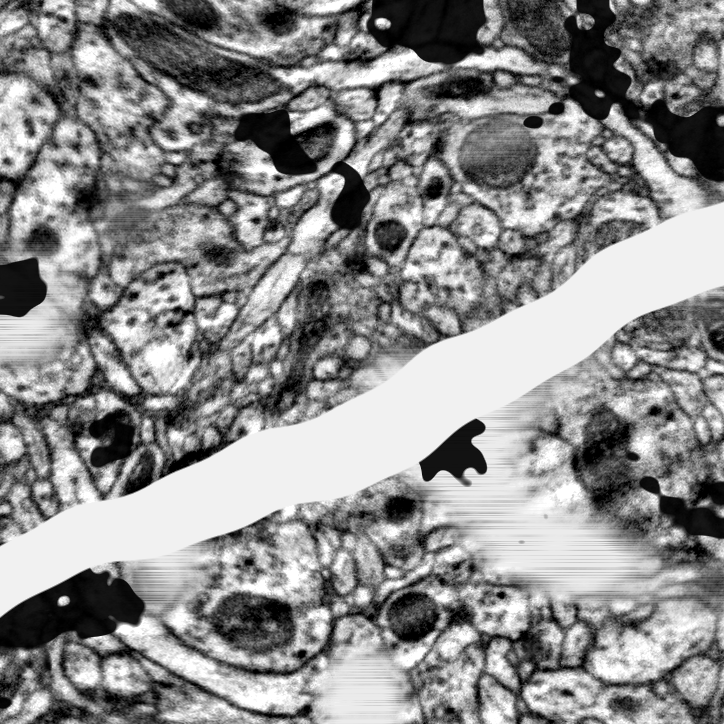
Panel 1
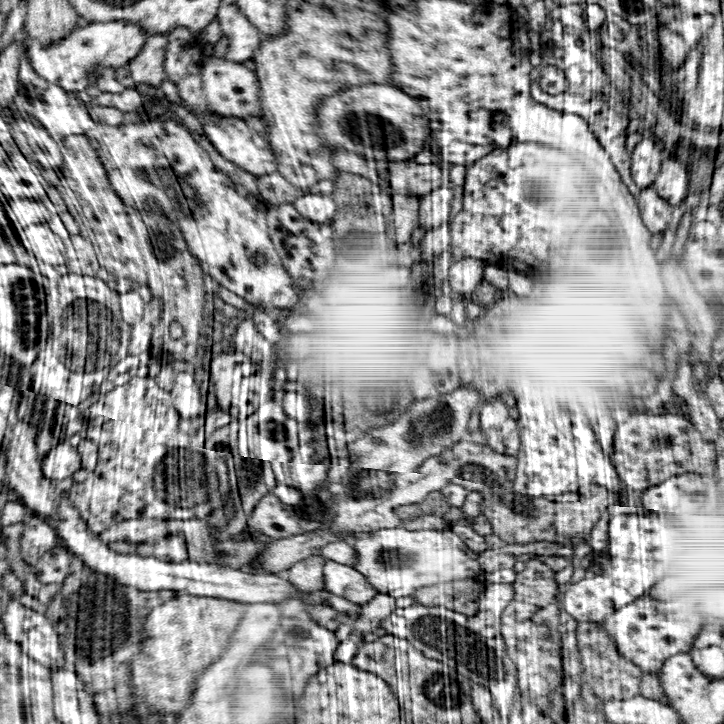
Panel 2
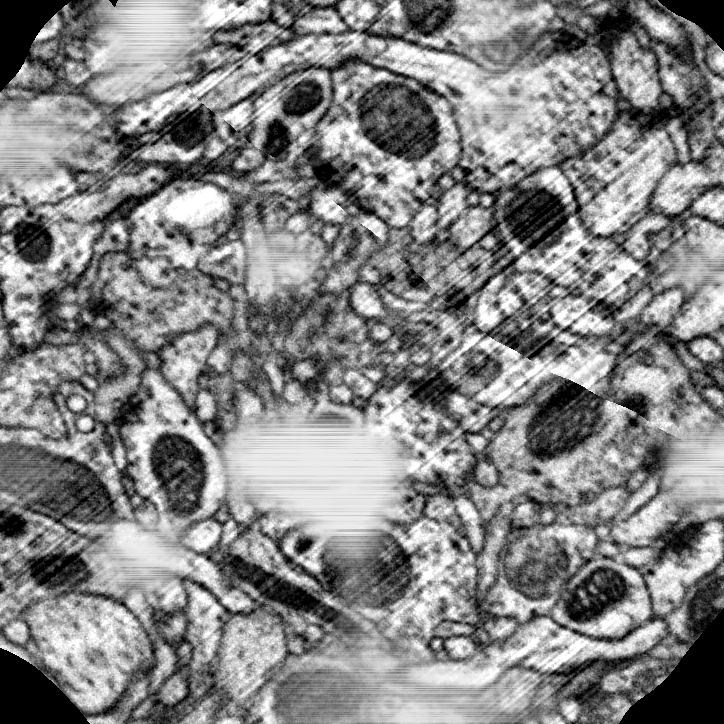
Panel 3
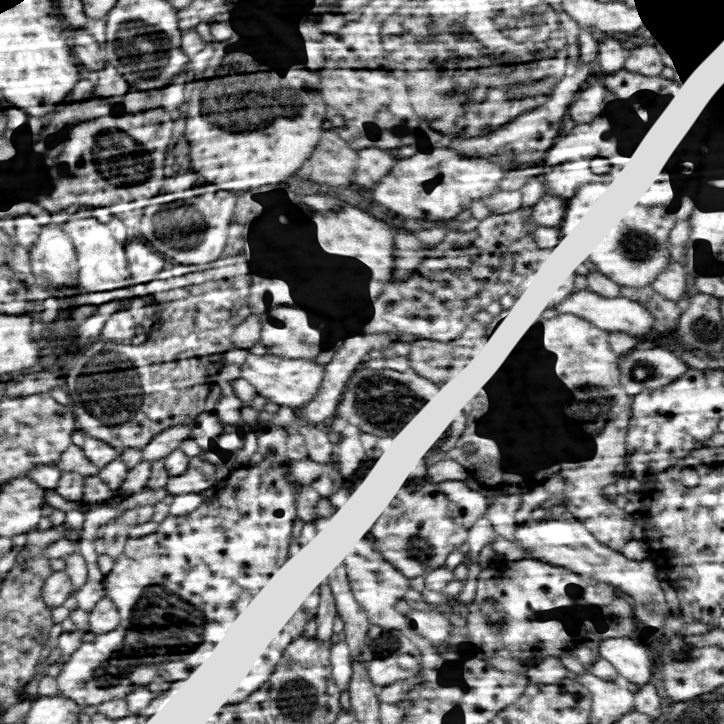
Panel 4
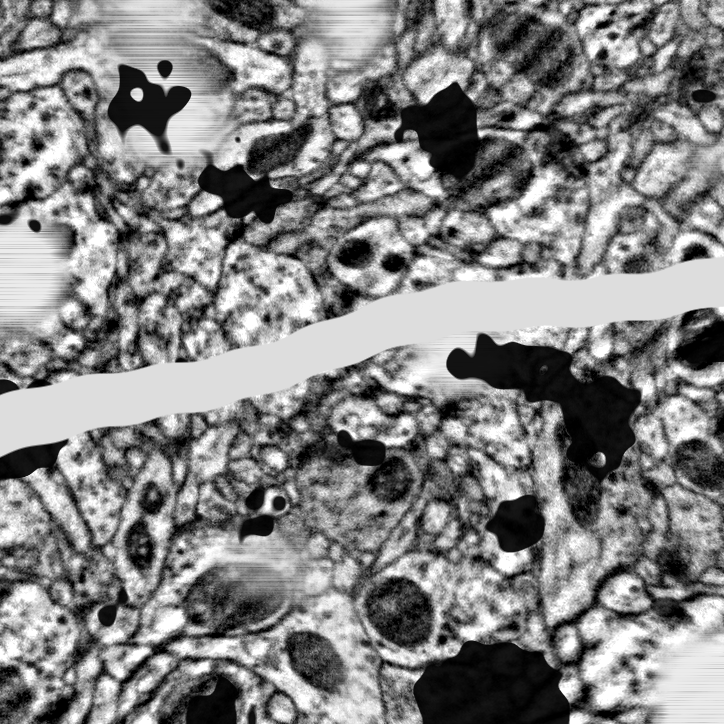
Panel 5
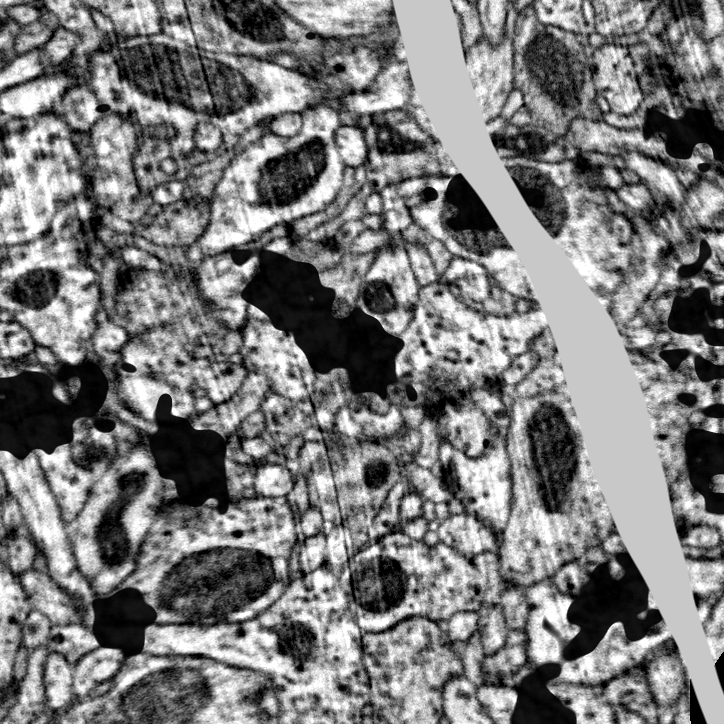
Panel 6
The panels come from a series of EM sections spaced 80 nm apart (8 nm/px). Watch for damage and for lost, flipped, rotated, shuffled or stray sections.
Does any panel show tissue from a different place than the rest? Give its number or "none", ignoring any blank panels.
4

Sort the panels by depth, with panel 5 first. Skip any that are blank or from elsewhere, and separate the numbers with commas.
5, 6, 3, 1, 2

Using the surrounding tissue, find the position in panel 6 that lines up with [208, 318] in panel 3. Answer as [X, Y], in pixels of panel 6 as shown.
[234, 319]

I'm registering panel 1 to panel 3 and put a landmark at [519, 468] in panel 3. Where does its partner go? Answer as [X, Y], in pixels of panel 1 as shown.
[594, 389]

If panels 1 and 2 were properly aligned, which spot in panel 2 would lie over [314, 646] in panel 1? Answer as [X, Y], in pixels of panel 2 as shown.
[504, 157]

